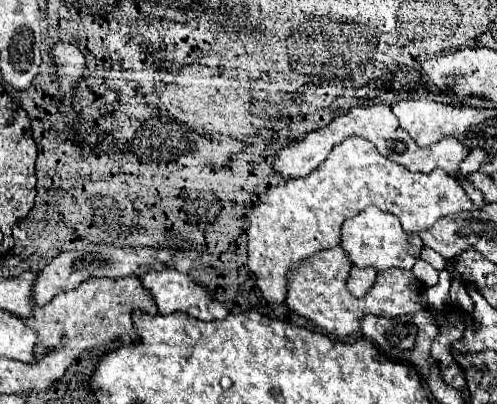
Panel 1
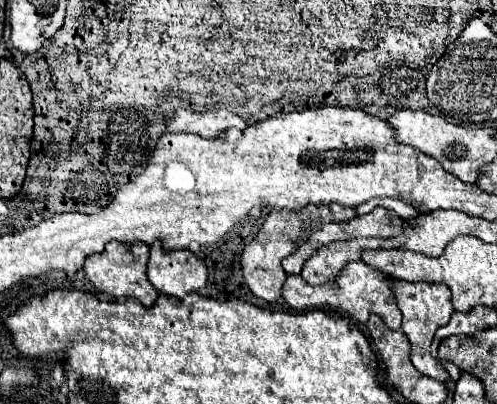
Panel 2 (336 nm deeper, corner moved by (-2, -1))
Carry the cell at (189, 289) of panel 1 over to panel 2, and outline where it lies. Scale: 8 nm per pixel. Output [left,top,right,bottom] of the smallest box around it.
[148,241,208,297]

